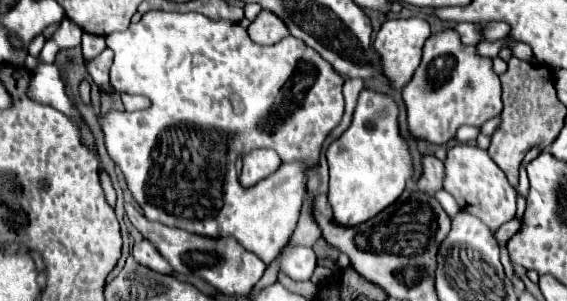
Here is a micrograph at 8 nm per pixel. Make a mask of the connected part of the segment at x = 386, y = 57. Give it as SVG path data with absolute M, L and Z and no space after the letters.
M420 17L392 19L392 21L386 21L382 25L382 29L376 35L374 49L380 55L384 77L390 81L390 87L392 89L402 89L410 81L414 69L418 67L418 63L422 59L422 47L424 47L424 43L426 43L428 37L430 37L430 27Z

